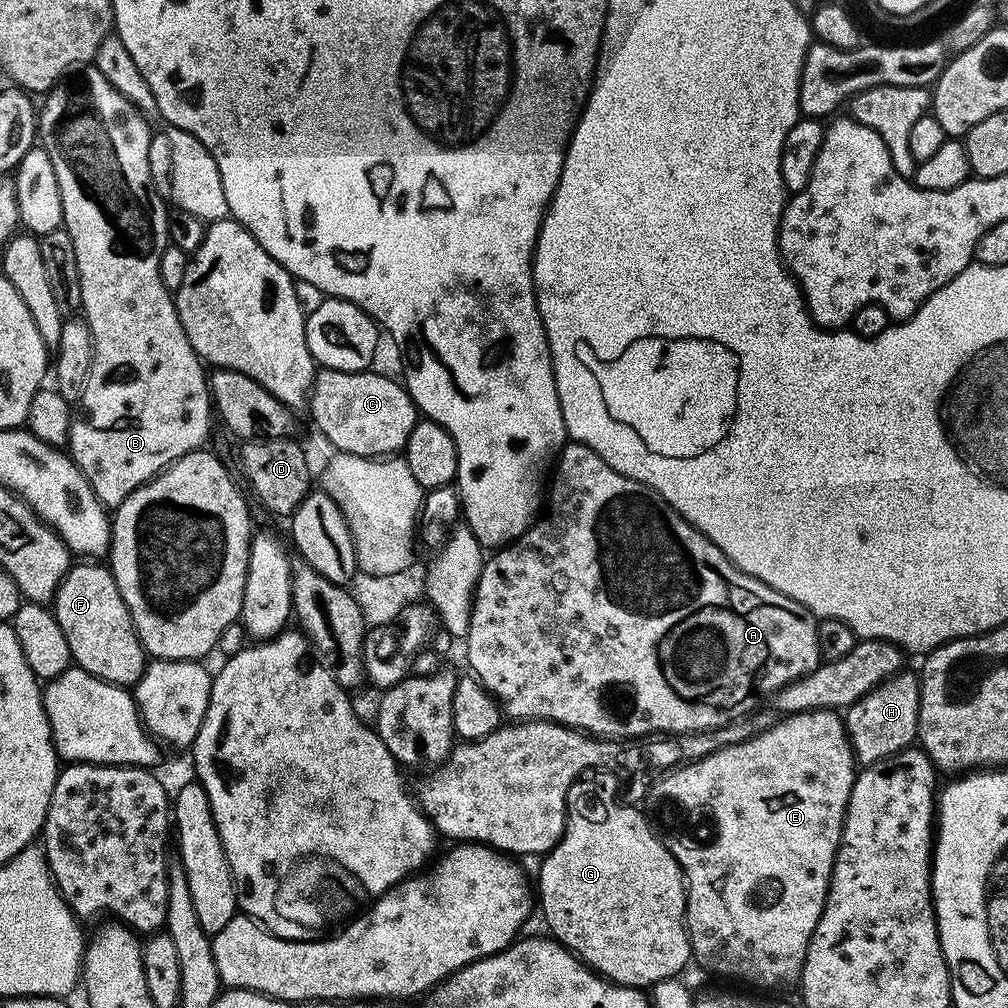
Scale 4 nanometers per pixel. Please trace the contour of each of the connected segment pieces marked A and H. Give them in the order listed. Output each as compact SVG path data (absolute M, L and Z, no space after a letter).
M572 442L563 449L550 480L550 492L551 488L552 505L548 513L545 516L543 513L532 527L525 530L524 535L493 551L496 553L483 561L481 576L472 597L467 634L469 660L466 664L481 685L499 701L503 711L512 715L509 717L520 722L552 720L556 724L581 729L597 738L648 738L653 734L700 732L743 719L749 713L747 710L757 704L756 695L775 695L790 681L813 672L822 662L817 636L819 621L808 608L743 572L713 540L693 528L651 488L639 484L633 477L615 472L585 444Z
M901 670L888 680L883 680L843 713L850 747L861 765L867 766L874 760L893 756L917 739L920 727L920 682L915 671L908 671Z

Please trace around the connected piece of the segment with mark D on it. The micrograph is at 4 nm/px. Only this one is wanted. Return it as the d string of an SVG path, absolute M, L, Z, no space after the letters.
M267 437L257 438L252 441L243 441L238 456L242 470L259 502L265 508L284 518L290 518L296 512L298 506L311 493L312 480L314 484L314 474L310 472L310 464L303 448L293 437Z

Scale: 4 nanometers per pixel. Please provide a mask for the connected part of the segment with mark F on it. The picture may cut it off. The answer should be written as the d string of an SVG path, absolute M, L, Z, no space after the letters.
M92 562L89 568L69 567L54 601L54 615L70 646L75 667L107 680L109 684L134 686L146 667L144 645L140 643L132 616L112 577L111 567Z

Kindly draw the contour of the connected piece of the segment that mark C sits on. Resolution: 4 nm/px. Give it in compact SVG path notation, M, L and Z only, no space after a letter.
M321 367L312 383L310 409L316 428L333 444L336 452L349 452L355 456L384 458L397 453L410 438L418 419L418 409L399 379L391 380L375 370L343 372L338 369Z

